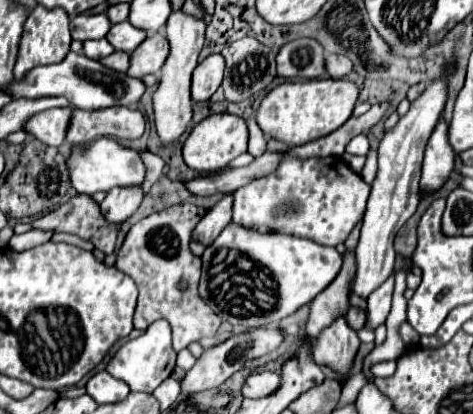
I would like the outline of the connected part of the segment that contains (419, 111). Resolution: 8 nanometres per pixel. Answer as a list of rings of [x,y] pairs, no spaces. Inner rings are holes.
[[[444,78],[432,80],[426,90],[418,96],[418,100],[412,102],[408,114],[404,114],[398,124],[392,130],[386,130],[380,146],[378,146],[378,172],[372,182],[372,192],[368,198],[366,214],[364,214],[364,226],[360,234],[360,242],[356,248],[356,278],[352,290],[360,298],[368,298],[394,270],[394,238],[396,232],[406,224],[406,220],[416,212],[418,208],[418,182],[420,182],[420,170],[422,170],[422,158],[424,148],[428,144],[428,138],[438,124],[444,104],[448,96],[448,82]]]

